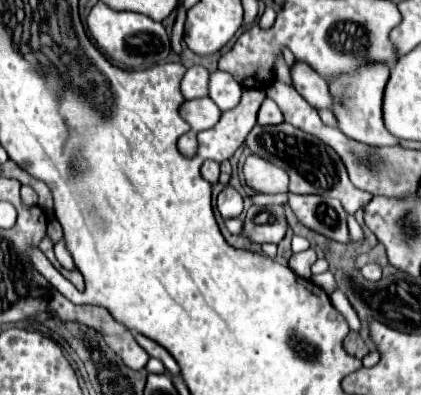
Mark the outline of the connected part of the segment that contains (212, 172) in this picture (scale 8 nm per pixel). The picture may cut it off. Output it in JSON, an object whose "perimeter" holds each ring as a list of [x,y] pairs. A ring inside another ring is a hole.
{"perimeter":[[[206,161],[202,165],[202,177],[210,183],[216,183],[218,181],[218,175],[220,175],[220,163],[216,161]]]}

